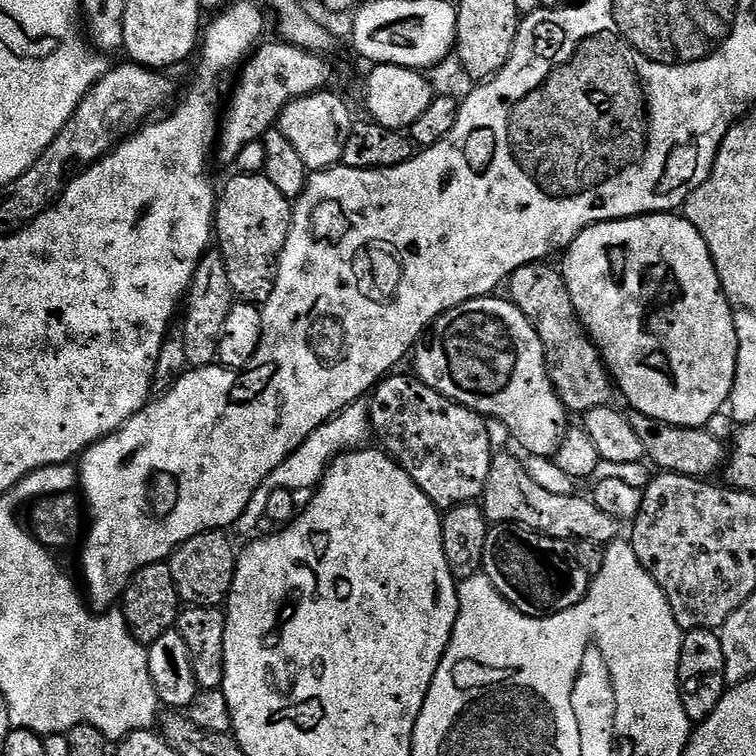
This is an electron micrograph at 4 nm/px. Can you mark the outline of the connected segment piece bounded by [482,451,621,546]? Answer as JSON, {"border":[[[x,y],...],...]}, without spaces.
{"border":[[[497,451],[492,457],[490,478],[484,487],[482,507],[489,525],[511,524],[540,532],[555,540],[589,540],[592,544],[607,546],[621,535],[621,525],[614,518],[604,516],[591,499],[579,500],[579,495],[559,496],[550,494],[530,478],[525,461],[508,452]]]}

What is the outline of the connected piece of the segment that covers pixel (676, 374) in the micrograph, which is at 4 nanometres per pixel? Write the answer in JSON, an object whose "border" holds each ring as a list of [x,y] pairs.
{"border":[[[649,214],[634,216],[626,220],[607,220],[605,224],[591,224],[577,234],[575,240],[568,245],[564,256],[562,275],[570,290],[570,298],[574,302],[574,310],[580,319],[580,325],[596,344],[600,357],[604,359],[609,377],[614,378],[615,387],[629,401],[631,407],[651,420],[666,422],[683,428],[703,428],[731,401],[732,387],[736,377],[736,355],[738,354],[738,334],[736,333],[736,318],[732,303],[720,285],[718,270],[710,258],[710,250],[698,234],[698,230],[690,221],[680,214]]]}

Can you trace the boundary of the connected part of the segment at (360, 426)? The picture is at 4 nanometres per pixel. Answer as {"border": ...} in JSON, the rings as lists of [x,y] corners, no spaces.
{"border":[[[359,400],[351,403],[333,416],[331,420],[326,421],[318,430],[310,434],[310,437],[298,448],[283,460],[278,466],[270,472],[263,480],[262,485],[254,490],[254,495],[247,503],[246,510],[232,524],[230,532],[233,537],[246,536],[252,533],[266,518],[265,510],[267,499],[274,490],[286,489],[291,492],[306,490],[306,492],[315,489],[322,477],[324,477],[326,468],[342,452],[351,451],[362,445],[365,445],[371,437],[371,424],[368,416],[368,405],[365,401]]]}

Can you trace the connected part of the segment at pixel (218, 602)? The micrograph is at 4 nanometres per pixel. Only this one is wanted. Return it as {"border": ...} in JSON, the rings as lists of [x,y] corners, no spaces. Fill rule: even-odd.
{"border":[[[220,530],[199,532],[194,538],[182,542],[182,546],[178,546],[172,553],[170,567],[174,574],[174,586],[185,605],[193,608],[219,608],[227,601],[228,593],[232,590],[238,559],[237,549],[232,549],[231,542],[233,543]]]}

